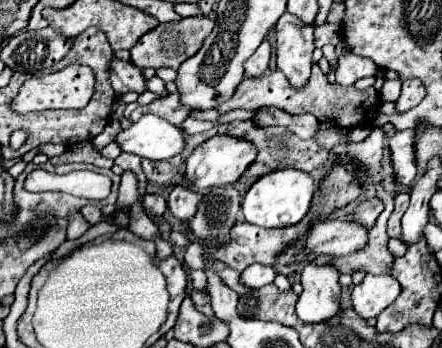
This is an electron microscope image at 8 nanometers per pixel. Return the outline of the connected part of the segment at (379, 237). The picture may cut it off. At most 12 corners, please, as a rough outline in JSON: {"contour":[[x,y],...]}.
{"contour":[[379,190],[385,208],[373,224],[369,244],[335,260],[353,274],[391,274],[395,256],[387,248],[387,220],[394,197]]}

